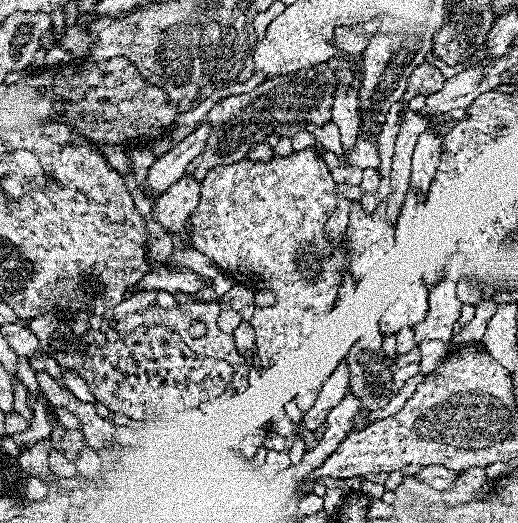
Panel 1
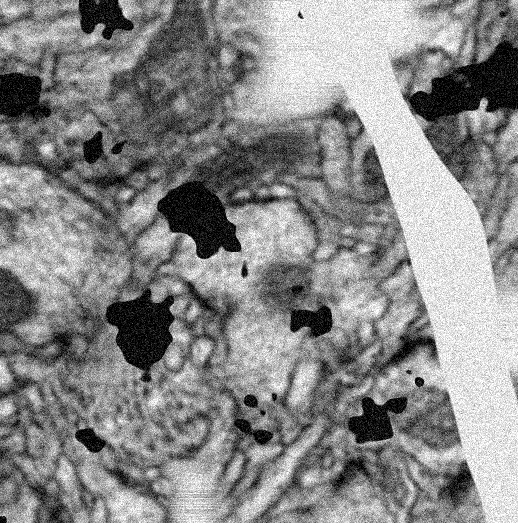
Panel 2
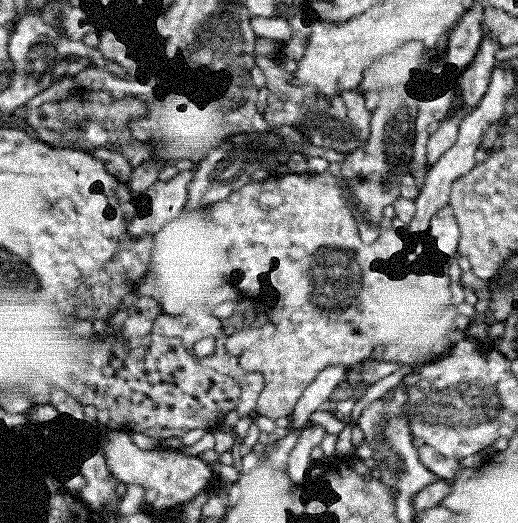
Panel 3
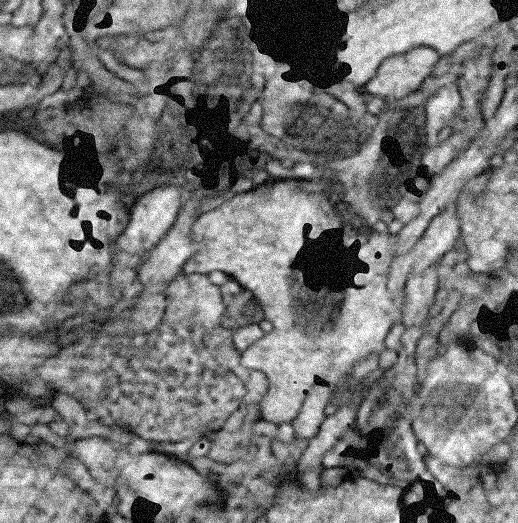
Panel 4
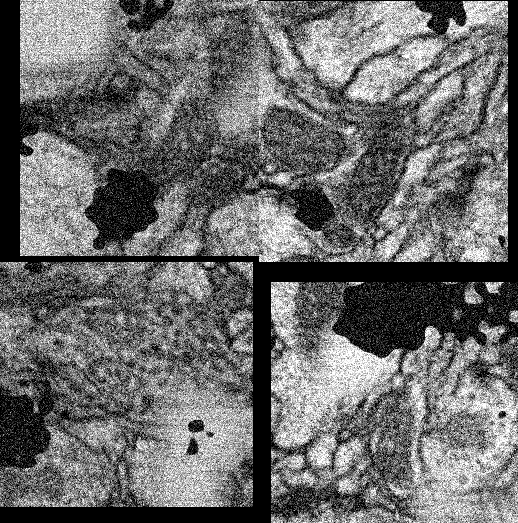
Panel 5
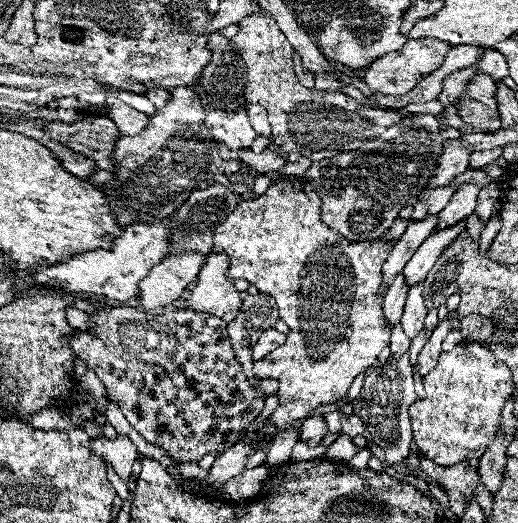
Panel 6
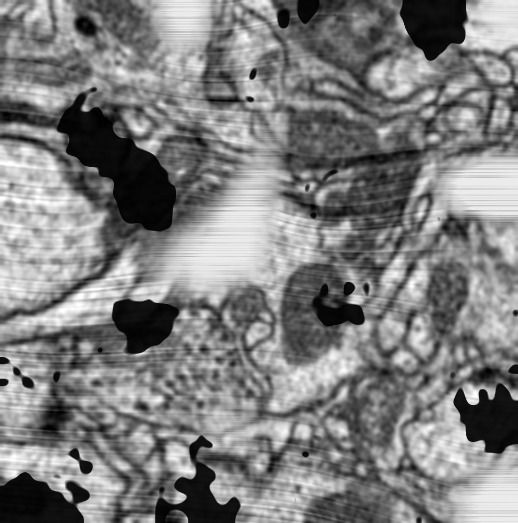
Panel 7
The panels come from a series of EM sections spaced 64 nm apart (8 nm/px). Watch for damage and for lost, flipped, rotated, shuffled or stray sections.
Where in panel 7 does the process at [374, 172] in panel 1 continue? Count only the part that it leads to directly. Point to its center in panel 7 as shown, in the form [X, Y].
[421, 211]

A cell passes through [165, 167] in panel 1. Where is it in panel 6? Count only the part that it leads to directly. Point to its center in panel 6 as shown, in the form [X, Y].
[109, 274]

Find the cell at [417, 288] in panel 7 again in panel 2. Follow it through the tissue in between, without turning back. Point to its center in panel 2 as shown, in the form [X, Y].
[516, 218]

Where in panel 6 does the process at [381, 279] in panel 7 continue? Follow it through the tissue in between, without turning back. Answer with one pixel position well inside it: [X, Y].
[402, 253]

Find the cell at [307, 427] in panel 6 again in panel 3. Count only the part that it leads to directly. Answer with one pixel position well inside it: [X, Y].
[318, 393]

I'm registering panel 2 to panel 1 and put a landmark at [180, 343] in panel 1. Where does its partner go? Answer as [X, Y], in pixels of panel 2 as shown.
[159, 377]

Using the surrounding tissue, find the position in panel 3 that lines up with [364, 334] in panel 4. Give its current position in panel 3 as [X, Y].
[379, 334]

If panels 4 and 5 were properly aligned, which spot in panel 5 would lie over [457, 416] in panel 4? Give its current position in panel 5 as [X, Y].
[461, 441]

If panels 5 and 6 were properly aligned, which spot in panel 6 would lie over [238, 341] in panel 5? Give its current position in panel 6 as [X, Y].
[261, 363]

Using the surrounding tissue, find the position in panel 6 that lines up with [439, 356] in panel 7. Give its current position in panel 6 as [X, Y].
[425, 334]

